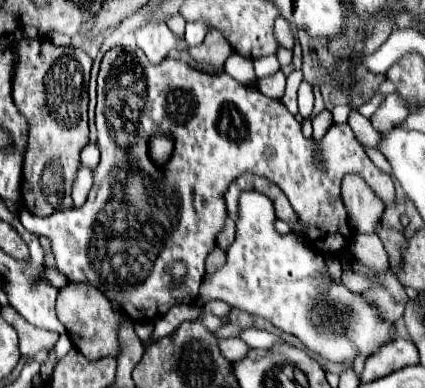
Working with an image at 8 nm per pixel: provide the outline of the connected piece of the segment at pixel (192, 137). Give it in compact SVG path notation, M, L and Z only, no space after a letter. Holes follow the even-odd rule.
M113 47L105 53L103 61L101 61L101 69L99 69L99 79L97 79L97 131L99 131L99 149L101 149L101 163L97 165L97 169L93 171L93 177L95 177L95 183L93 183L93 189L85 201L83 207L79 209L67 209L67 211L57 211L55 215L49 215L49 217L35 217L31 215L27 209L21 209L19 211L19 221L23 223L23 227L29 231L29 233L35 233L35 235L45 235L53 241L53 253L55 253L55 259L57 259L57 269L69 277L69 281L85 281L85 283L95 283L95 287L99 287L107 299L115 299L123 313L133 319L133 321L147 321L147 319L157 319L161 315L165 315L173 305L177 303L193 303L199 295L199 285L205 277L205 257L211 253L211 247L215 247L215 235L223 229L223 223L225 223L225 215L227 215L227 207L225 207L225 199L223 199L223 193L227 191L229 183L233 179L237 179L239 175L245 173L251 173L254 175L266 177L267 179L276 183L286 195L287 199L291 201L299 221L303 225L307 225L307 239L309 243L321 251L321 253L331 253L331 255L337 255L339 251L343 251L343 247L347 245L347 241L351 239L353 231L349 229L349 223L347 223L347 211L345 211L345 205L341 201L341 179L345 173L357 173L361 175L367 185L385 201L385 203L393 203L395 201L395 191L393 191L393 179L389 173L381 173L373 161L365 155L365 151L361 149L361 143L357 141L357 137L353 135L351 127L349 125L333 125L327 135L323 137L321 145L319 145L319 155L323 159L323 169L317 169L315 163L313 163L313 157L315 157L315 143L313 139L305 139L303 133L301 133L301 125L297 125L295 117L285 109L285 105L277 99L267 99L261 91L257 91L257 87L245 87L241 83L237 83L233 77L229 77L227 73L203 73L191 65L187 65L185 61L181 59L165 59L161 65L151 65L145 57L145 53L139 49L139 47ZM155 133L169 133L173 135L175 139L175 149L173 149L173 155L171 159L159 167L151 161L149 157L149 139L155 135ZM173 261L183 261L187 265L187 281L183 285L179 285L177 289L171 289L169 287L169 275L167 275L167 267L173 263Z

